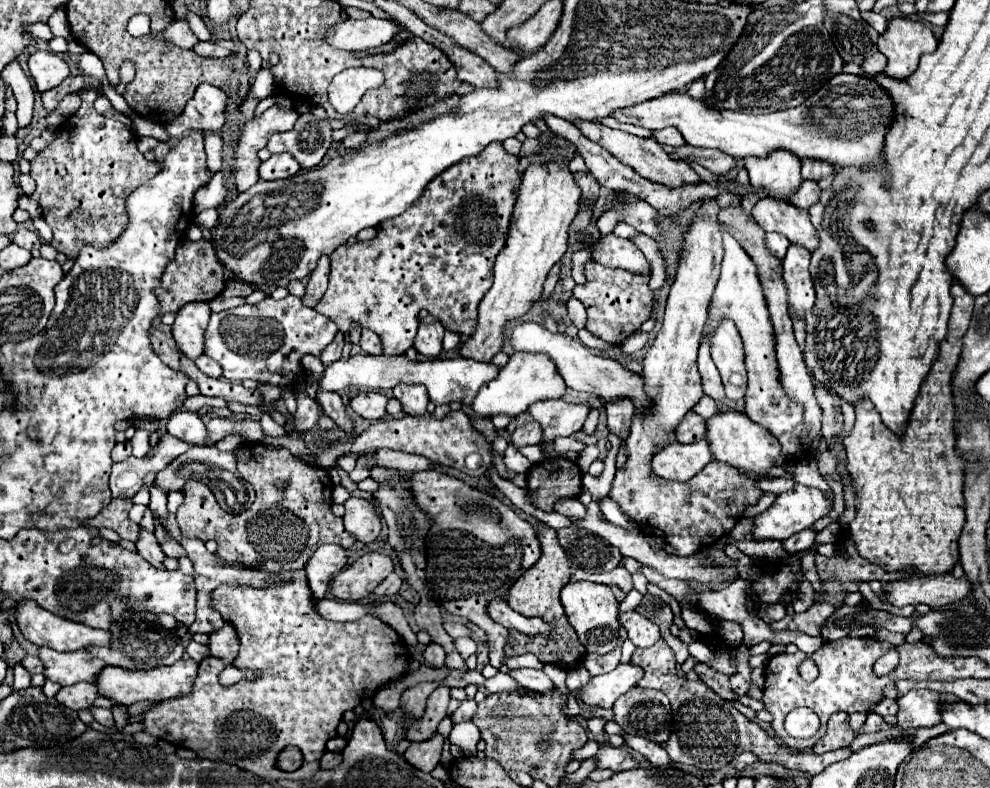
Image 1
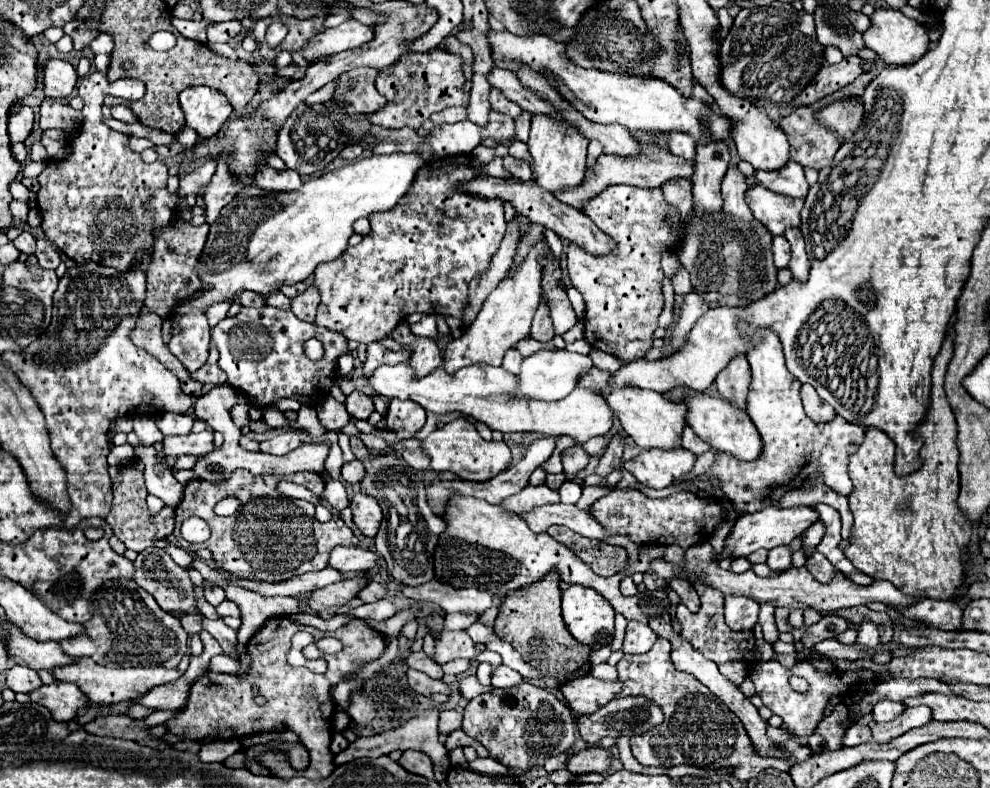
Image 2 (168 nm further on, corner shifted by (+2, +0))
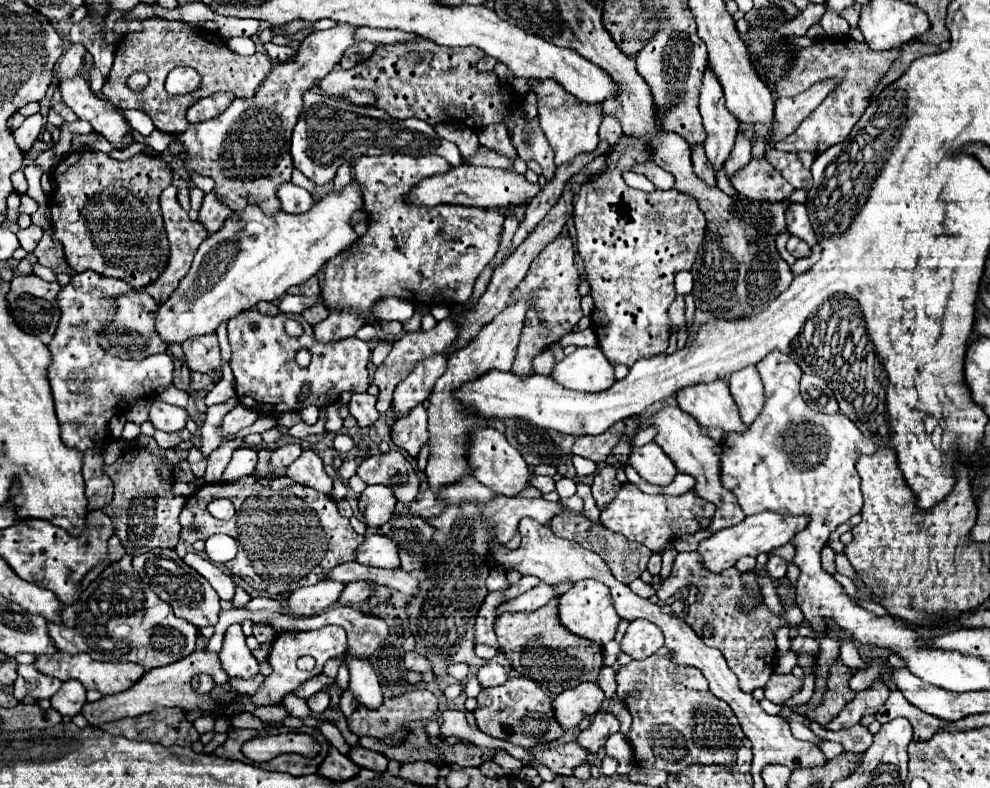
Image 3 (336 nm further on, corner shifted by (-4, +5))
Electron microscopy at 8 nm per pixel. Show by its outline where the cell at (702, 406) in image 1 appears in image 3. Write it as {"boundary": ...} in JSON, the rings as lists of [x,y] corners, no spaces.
{"boundary":[[[662,407],[660,411],[656,411],[652,417],[650,417],[650,423],[646,425],[652,425],[656,427],[656,437],[654,437],[654,443],[658,443],[664,453],[676,463],[676,469],[680,473],[688,473],[696,479],[696,493],[702,497],[702,499],[708,499],[710,503],[716,505],[716,515],[712,517],[712,523],[710,523],[710,531],[722,531],[722,529],[728,529],[732,525],[738,525],[740,521],[744,521],[744,513],[740,509],[740,505],[736,503],[736,497],[726,489],[722,487],[720,483],[720,475],[716,475],[716,463],[720,459],[720,443],[716,443],[714,439],[710,439],[706,433],[702,435],[702,429],[700,425],[688,415],[684,413],[680,407]]]}

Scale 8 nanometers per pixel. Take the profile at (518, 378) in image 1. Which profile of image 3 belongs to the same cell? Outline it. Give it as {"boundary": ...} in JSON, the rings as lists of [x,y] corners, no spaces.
{"boundary":[[[578,347],[572,355],[556,361],[550,377],[566,389],[604,391],[612,385],[614,369],[598,347]]]}

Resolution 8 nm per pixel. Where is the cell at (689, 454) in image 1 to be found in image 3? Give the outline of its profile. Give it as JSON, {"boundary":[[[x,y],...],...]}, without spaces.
{"boundary":[[[654,441],[644,445],[644,447],[638,447],[636,451],[632,451],[628,463],[636,469],[636,473],[644,481],[660,485],[660,487],[670,485],[672,479],[678,473],[672,459]]]}

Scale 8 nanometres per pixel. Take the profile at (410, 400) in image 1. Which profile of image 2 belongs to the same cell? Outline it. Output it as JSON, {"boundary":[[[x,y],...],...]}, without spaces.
{"boundary":[[[390,400],[388,412],[384,416],[386,430],[396,432],[398,440],[414,438],[414,434],[424,426],[426,410],[412,400]]]}

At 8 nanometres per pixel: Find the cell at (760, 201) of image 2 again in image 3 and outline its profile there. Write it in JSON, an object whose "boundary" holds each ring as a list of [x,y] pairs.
{"boundary":[[[764,157],[752,159],[752,163],[748,163],[744,171],[738,171],[736,179],[730,183],[738,193],[754,201],[776,203],[788,199],[794,193],[792,185],[782,179],[782,175]]]}

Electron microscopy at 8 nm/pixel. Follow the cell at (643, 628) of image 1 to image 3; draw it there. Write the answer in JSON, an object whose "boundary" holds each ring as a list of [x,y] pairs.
{"boundary":[[[636,619],[626,629],[626,635],[620,643],[622,651],[628,653],[632,659],[646,659],[656,653],[664,645],[664,635],[660,627],[646,619]]]}

